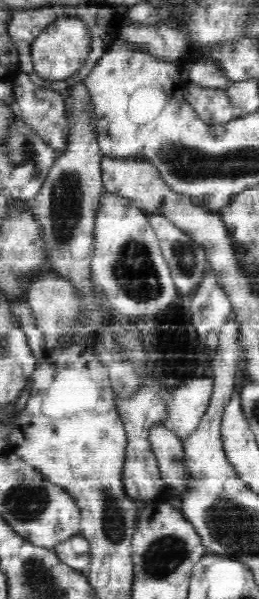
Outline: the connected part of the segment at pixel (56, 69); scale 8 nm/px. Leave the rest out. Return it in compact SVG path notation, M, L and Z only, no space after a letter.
M58 18L40 33L31 47L31 56L34 69L44 79L58 80L72 77L81 77L80 69L84 67L86 59L90 55L90 30L86 24L78 18Z

